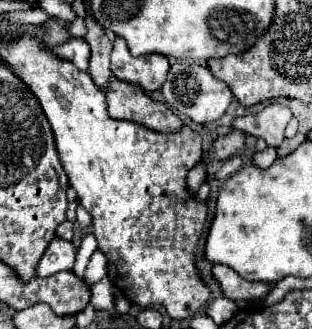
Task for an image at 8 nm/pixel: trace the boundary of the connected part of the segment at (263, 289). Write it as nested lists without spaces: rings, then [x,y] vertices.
[[[224,264],[212,266],[212,276],[220,282],[220,290],[230,300],[258,300],[262,296],[268,296],[270,286],[266,282],[250,282],[238,276],[232,268]]]

